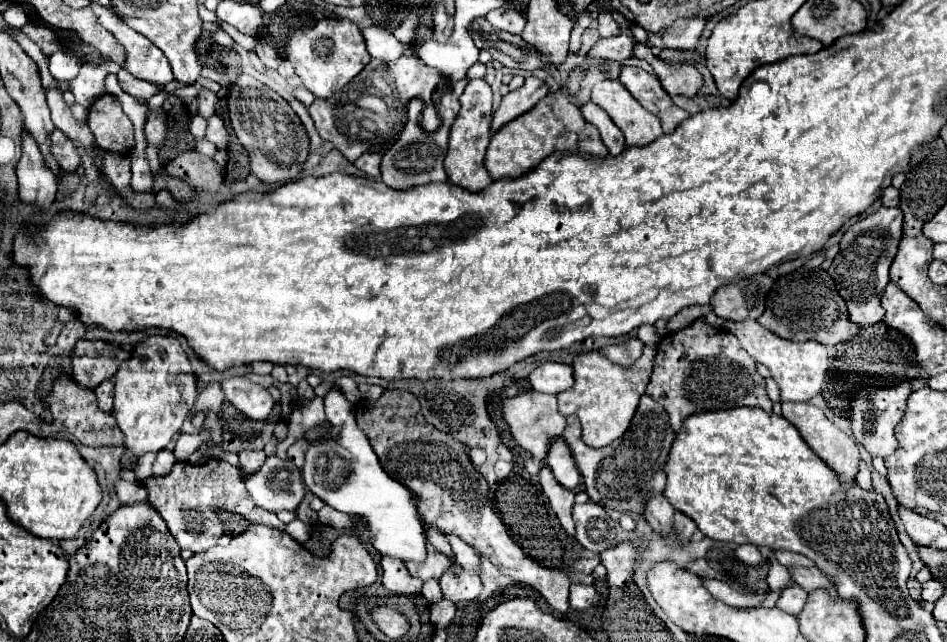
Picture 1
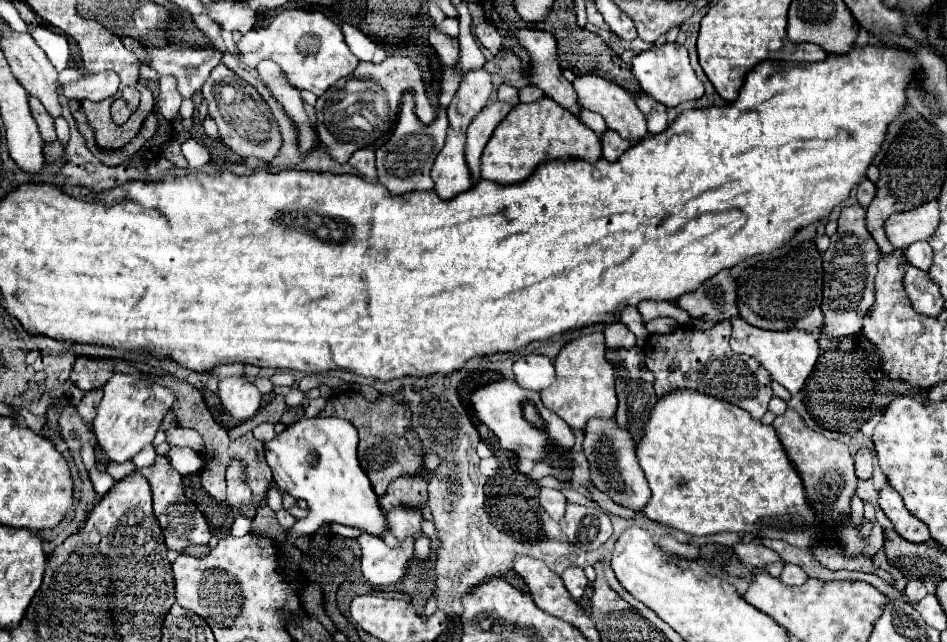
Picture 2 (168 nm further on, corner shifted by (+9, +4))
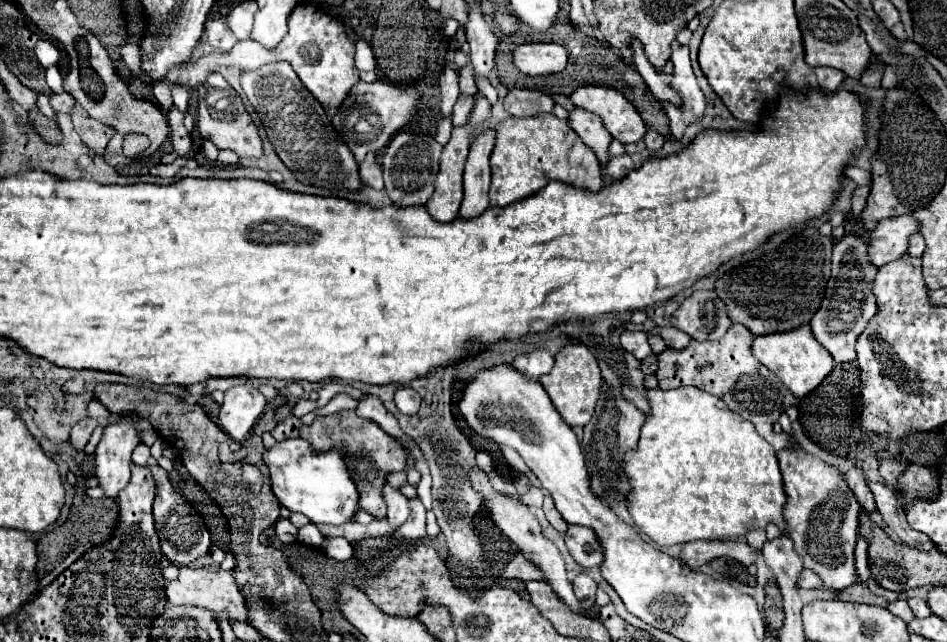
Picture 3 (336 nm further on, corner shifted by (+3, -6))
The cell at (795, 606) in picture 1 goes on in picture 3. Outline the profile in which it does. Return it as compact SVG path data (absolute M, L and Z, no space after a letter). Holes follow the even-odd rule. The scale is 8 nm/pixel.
M803 570L801 572L801 576L799 576L799 588L821 588L823 586L823 582L821 582L821 578L813 572L813 570Z

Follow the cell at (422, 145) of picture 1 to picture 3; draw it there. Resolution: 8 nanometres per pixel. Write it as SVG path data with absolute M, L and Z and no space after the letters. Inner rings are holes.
M401 132L391 140L383 156L383 180L385 180L385 192L389 194L395 206L401 206L401 208L423 206L429 200L429 196L433 194L433 182L439 170L441 150L443 146L437 144L431 136Z

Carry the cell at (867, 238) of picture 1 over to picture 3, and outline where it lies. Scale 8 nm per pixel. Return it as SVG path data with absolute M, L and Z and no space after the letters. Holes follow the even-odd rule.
M845 236L837 242L833 250L833 264L831 264L831 278L827 282L825 300L821 308L811 318L811 330L819 344L823 344L837 364L853 362L855 360L855 340L867 322L875 316L877 304L873 296L873 278L877 268L871 266L867 258L867 244L855 236Z

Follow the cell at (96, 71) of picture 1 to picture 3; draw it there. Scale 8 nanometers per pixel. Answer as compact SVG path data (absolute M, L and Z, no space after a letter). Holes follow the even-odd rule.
M55 68L45 70L45 82L47 82L47 86L49 86L53 92L63 92L63 80L61 80L59 70L55 70Z

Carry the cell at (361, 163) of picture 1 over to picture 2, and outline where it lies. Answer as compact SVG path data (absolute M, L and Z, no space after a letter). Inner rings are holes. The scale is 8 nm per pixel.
M361 148L357 152L353 152L353 156L349 158L349 164L365 178L375 180L377 172L375 172L375 154L369 148Z

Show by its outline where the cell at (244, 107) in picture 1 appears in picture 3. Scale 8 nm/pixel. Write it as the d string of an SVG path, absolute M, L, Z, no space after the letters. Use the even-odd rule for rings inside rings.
M209 74L207 80L197 86L197 130L203 140L211 140L219 150L233 150L239 158L261 156L261 138L249 118L239 94L227 84L221 74Z

